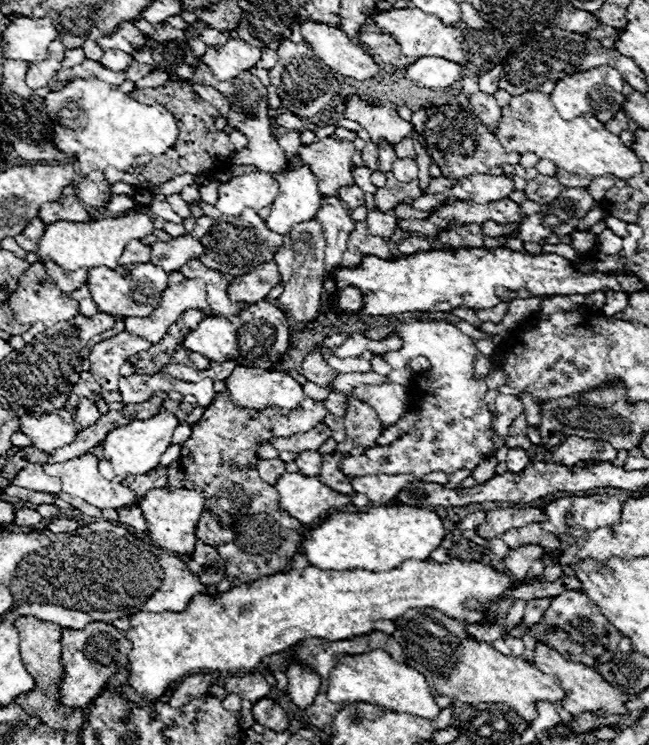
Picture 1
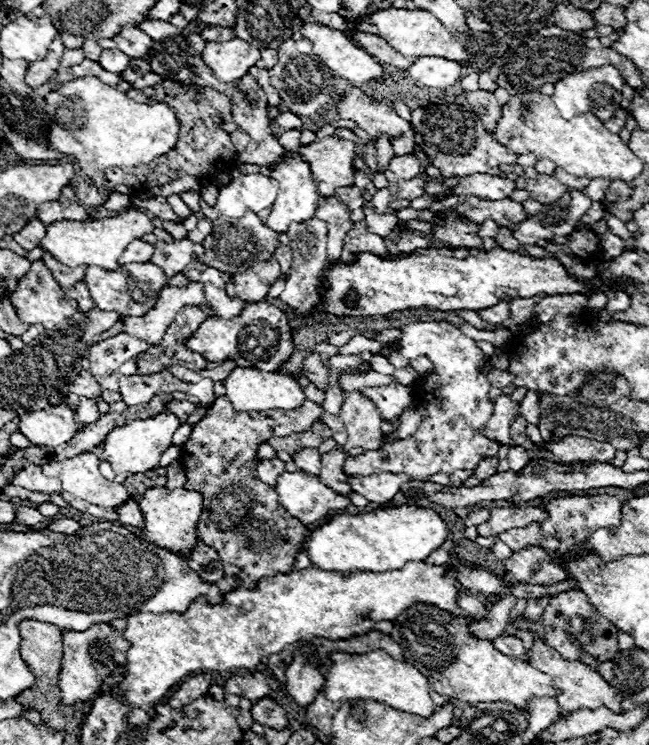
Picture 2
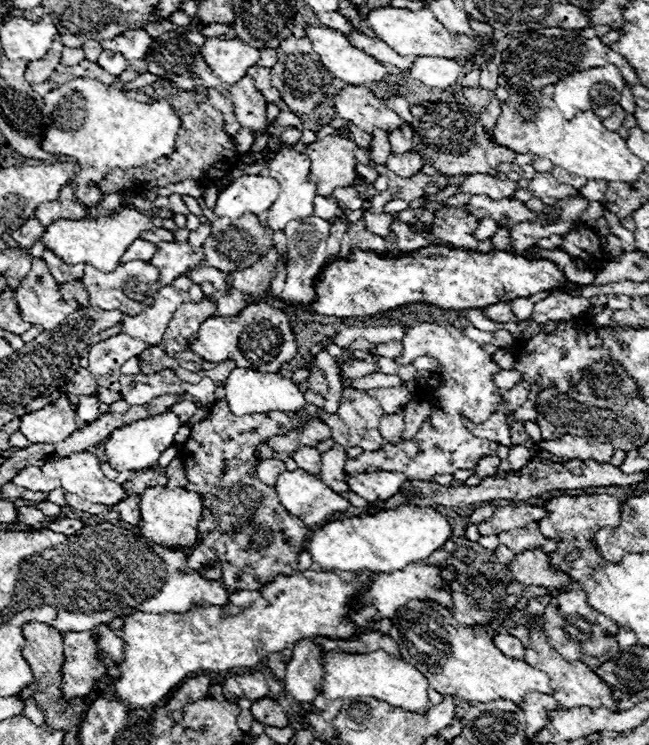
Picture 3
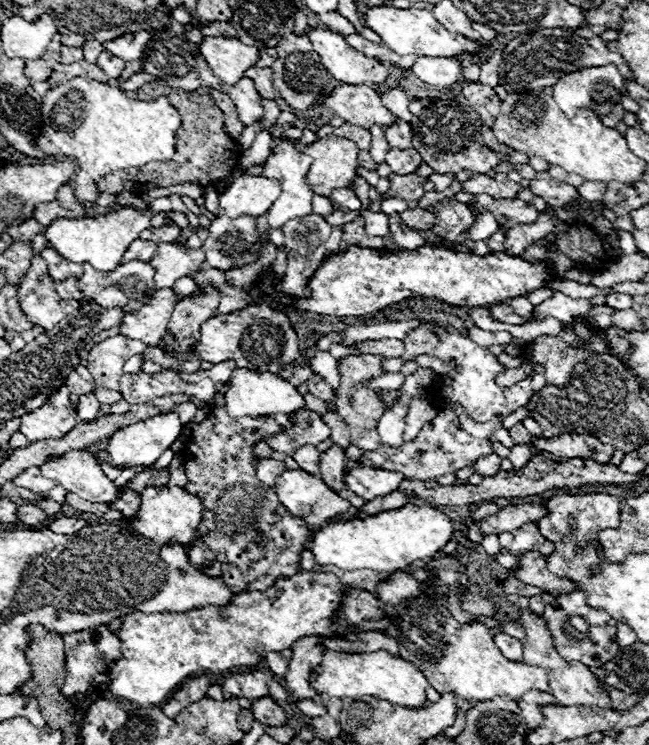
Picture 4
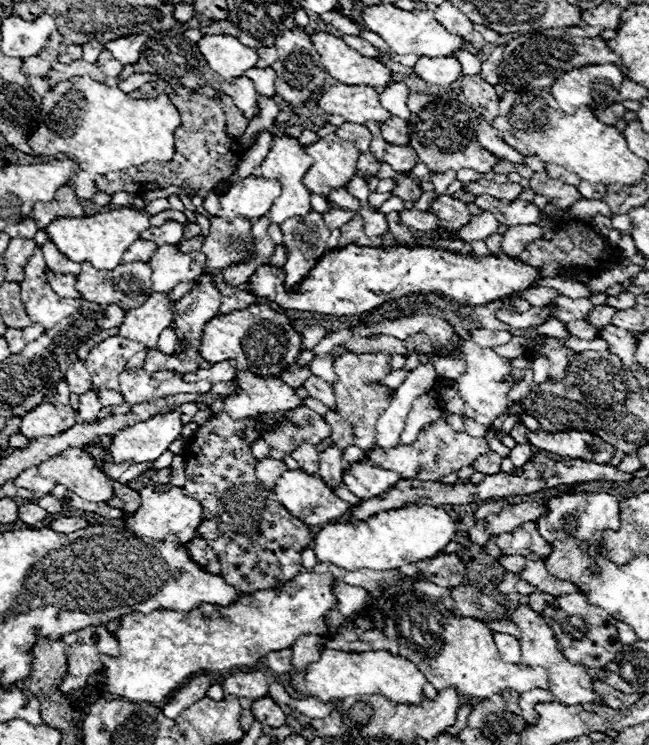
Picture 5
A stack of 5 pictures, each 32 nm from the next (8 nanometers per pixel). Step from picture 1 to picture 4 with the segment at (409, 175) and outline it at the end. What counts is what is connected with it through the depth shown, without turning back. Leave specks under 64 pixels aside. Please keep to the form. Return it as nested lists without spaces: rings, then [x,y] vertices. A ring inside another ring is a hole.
[[[414,148],[390,150],[386,154],[386,164],[390,166],[392,172],[396,172],[400,176],[408,176],[408,174],[414,174],[418,170],[418,166],[422,164],[422,158]]]

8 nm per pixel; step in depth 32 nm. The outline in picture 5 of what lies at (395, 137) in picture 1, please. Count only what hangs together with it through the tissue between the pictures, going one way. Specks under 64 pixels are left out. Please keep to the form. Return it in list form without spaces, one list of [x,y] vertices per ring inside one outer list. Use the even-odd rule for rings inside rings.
[[[332,86],[318,96],[318,106],[330,114],[342,116],[346,122],[362,124],[366,122],[386,122],[392,114],[380,104],[378,92],[370,86]]]

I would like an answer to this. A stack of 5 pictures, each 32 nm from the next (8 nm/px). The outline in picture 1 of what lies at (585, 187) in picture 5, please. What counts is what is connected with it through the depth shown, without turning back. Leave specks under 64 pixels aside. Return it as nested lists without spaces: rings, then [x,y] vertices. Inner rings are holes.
[[[594,178],[594,182],[592,182],[592,186],[588,188],[588,192],[590,192],[590,196],[596,200],[596,202],[600,202],[602,198],[604,198],[604,194],[606,194],[606,190],[610,188],[610,186],[614,186],[614,178]]]

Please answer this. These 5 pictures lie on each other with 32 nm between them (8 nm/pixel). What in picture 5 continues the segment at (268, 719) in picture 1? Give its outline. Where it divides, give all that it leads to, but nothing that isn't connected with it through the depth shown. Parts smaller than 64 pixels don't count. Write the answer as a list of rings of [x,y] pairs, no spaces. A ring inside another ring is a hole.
[[[260,698],[260,702],[252,702],[252,714],[262,726],[278,728],[286,724],[286,714],[272,698]]]

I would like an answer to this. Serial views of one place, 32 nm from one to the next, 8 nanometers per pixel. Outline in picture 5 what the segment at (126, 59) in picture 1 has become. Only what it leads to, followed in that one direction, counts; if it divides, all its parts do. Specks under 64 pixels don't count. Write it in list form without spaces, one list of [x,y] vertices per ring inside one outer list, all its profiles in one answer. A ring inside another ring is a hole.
[[[104,50],[104,52],[98,56],[96,66],[98,66],[106,76],[112,76],[112,78],[118,78],[120,72],[122,72],[122,68],[124,68],[124,64],[120,64],[108,50]]]

